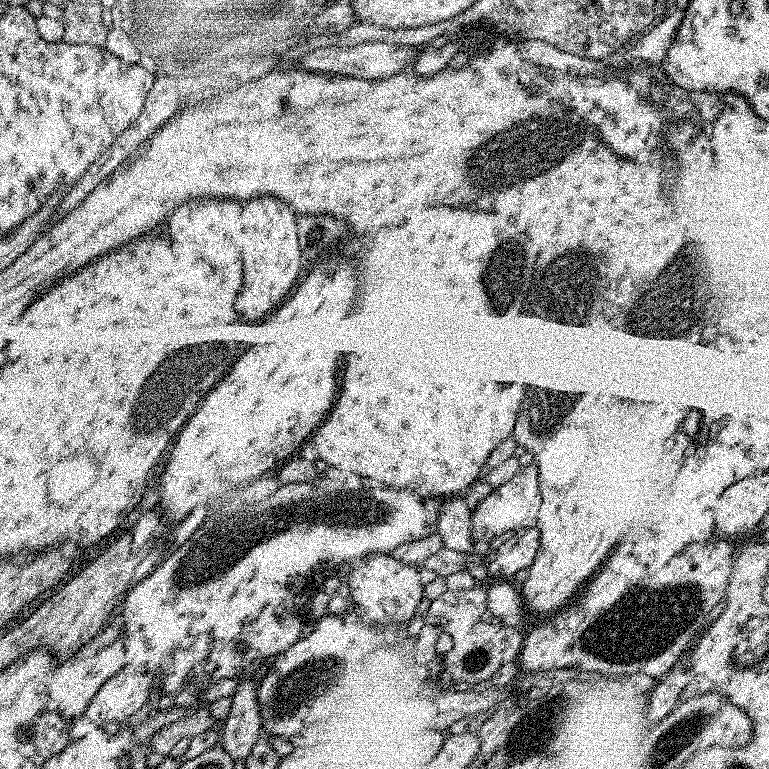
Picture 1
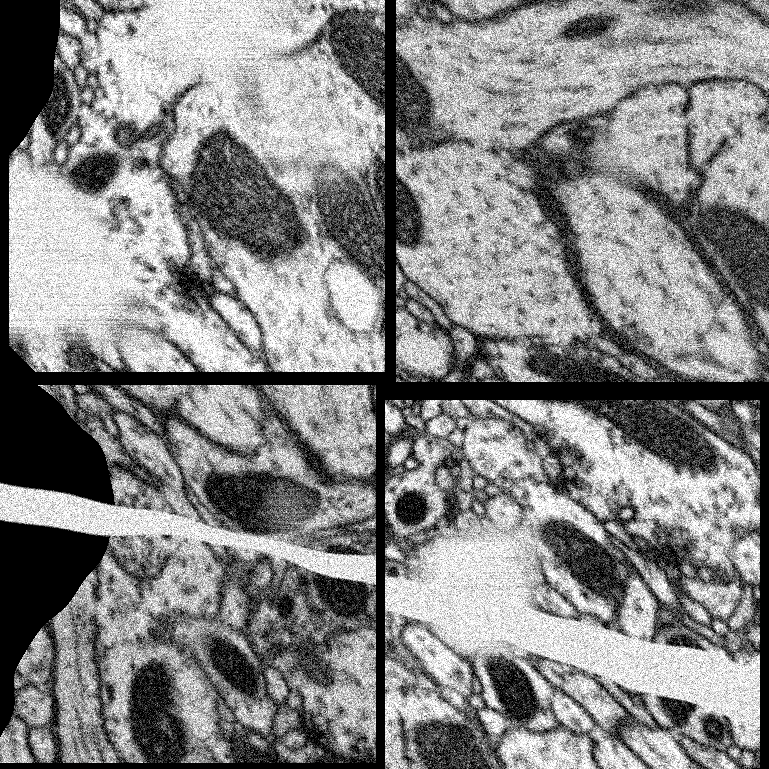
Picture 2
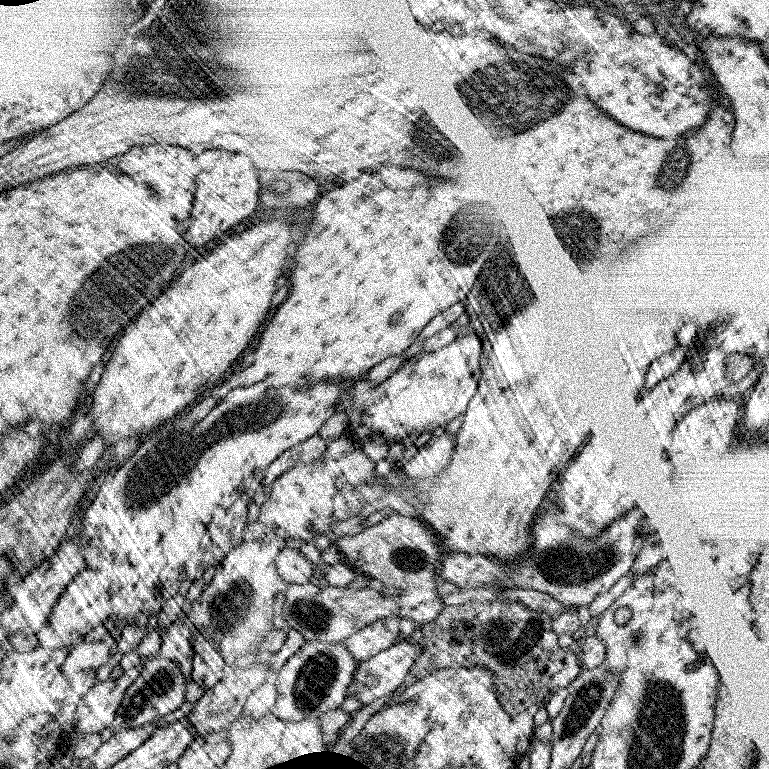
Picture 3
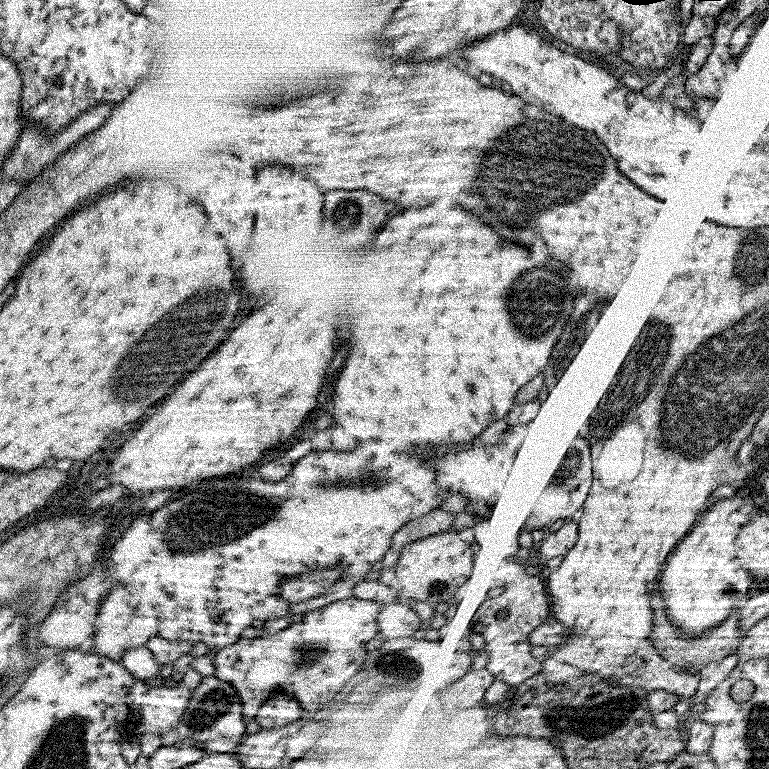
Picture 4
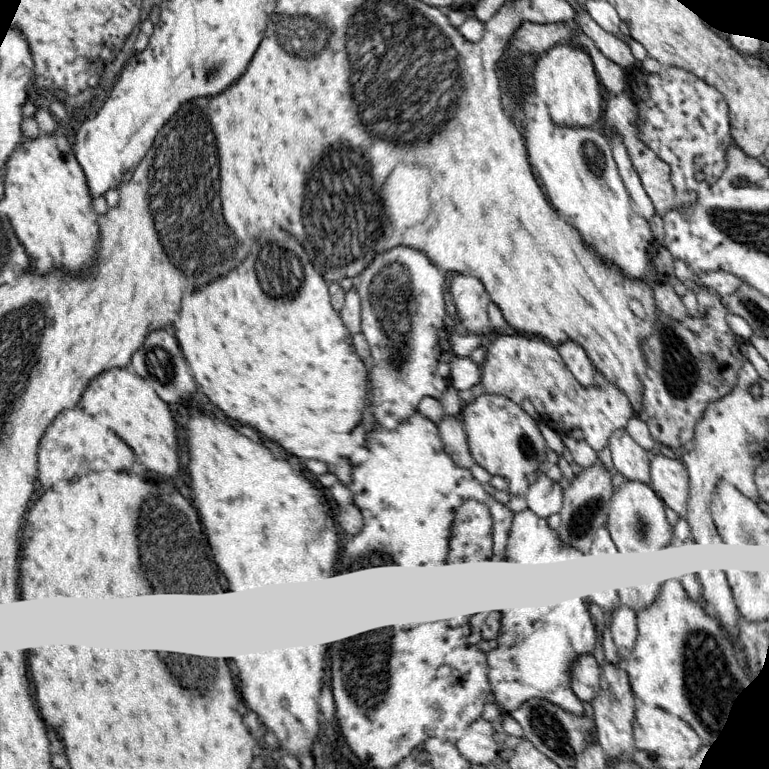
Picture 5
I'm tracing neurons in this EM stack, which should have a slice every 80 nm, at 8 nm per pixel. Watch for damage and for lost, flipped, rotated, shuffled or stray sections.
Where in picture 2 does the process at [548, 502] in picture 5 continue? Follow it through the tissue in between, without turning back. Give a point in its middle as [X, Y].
[504, 512]

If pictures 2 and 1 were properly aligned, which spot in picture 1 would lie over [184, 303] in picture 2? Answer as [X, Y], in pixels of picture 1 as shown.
[710, 454]

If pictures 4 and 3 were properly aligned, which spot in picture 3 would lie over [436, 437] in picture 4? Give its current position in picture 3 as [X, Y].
[326, 373]

